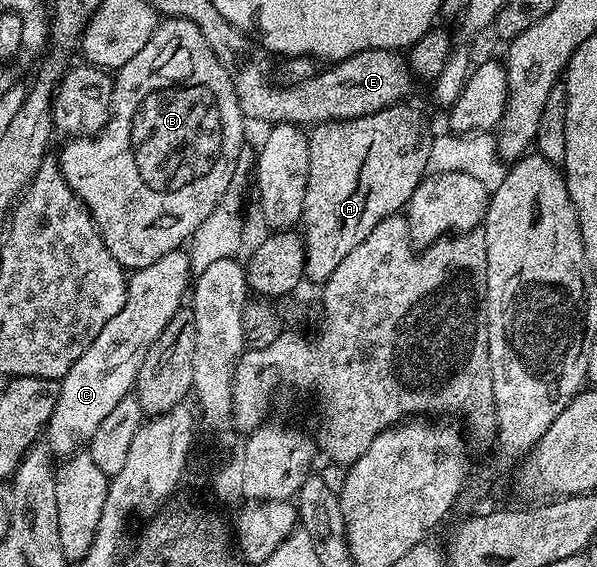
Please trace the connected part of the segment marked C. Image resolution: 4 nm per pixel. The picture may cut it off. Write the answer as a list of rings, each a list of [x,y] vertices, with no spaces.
[[[183,249],[166,252],[166,256],[162,256],[162,260],[154,260],[154,264],[150,264],[150,268],[131,271],[128,278],[128,299],[126,304],[122,304],[122,312],[118,312],[118,316],[109,320],[106,328],[102,328],[102,332],[98,332],[94,344],[90,344],[90,348],[86,348],[86,352],[82,352],[82,356],[72,365],[70,372],[66,372],[66,376],[59,379],[58,400],[54,404],[54,412],[46,427],[46,445],[57,459],[63,460],[77,453],[91,440],[94,432],[98,432],[98,424],[102,424],[102,420],[106,420],[106,415],[114,409],[118,400],[133,393],[138,368],[142,368],[142,360],[146,356],[150,344],[154,344],[154,340],[158,340],[158,332],[162,332],[162,328],[166,328],[166,324],[170,320],[170,316],[174,316],[174,312],[181,310],[183,302],[180,301],[183,298],[185,301],[190,290],[188,274],[192,273],[191,257]]]

